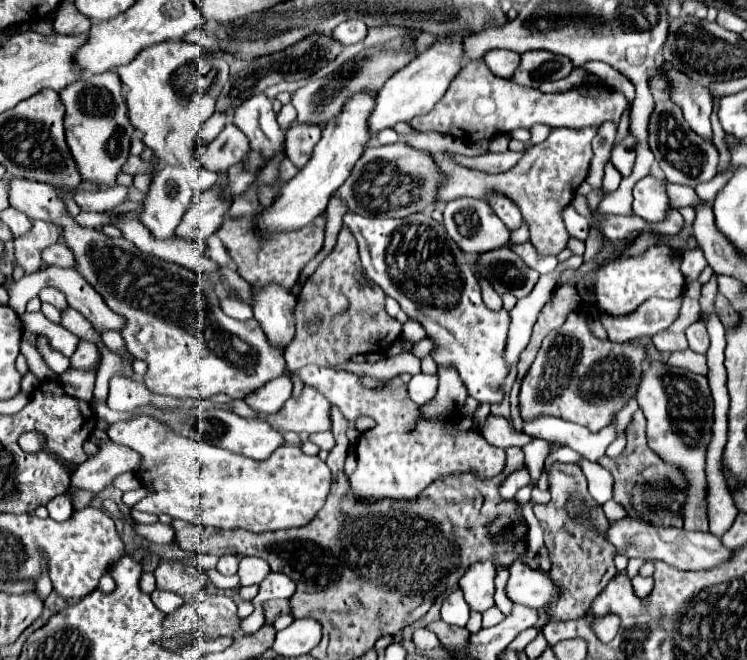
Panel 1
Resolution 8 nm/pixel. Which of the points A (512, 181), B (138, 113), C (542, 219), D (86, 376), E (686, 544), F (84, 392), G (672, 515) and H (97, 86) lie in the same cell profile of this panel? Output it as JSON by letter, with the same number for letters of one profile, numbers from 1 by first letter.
{"A":1,"B":2,"C":1,"D":3,"E":4,"F":3,"G":5,"H":6}

